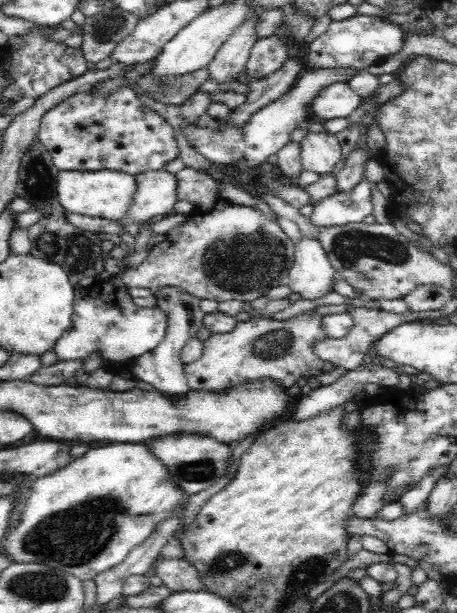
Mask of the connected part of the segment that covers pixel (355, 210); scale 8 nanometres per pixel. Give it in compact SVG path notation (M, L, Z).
M364 178L348 193L341 191L320 200L314 205L309 219L318 229L343 226L363 222L362 218L372 214L372 210L370 183Z

